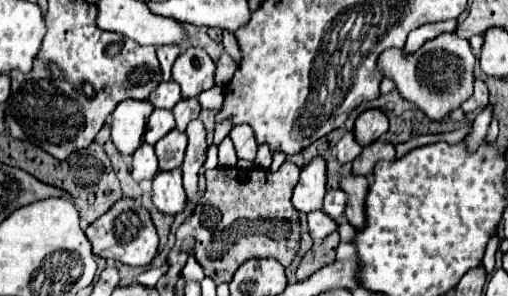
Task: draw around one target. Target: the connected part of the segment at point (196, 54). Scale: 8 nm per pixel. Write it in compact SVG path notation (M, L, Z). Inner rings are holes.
M190 47L184 53L178 55L174 67L172 67L172 79L182 87L182 97L198 97L202 91L214 87L214 61L208 57L208 53L200 47Z

